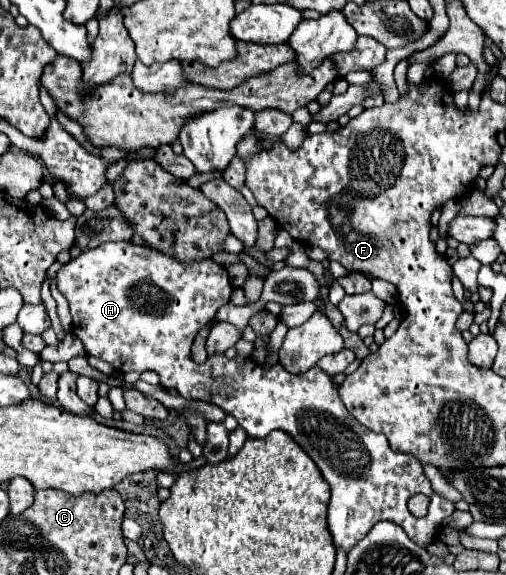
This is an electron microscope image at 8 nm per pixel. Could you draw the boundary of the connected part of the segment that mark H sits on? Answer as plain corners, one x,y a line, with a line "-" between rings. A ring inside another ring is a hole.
129,241
103,243
91,251
83,251
77,259
65,263
57,273
57,287
69,301
69,311
73,317
71,331
75,337
81,339
87,355
107,361
119,373
155,371
161,385
167,389
177,389
183,399
207,401
233,415
239,427
249,437
263,439
273,429
289,433
295,443
299,443
299,447
313,459
323,479
331,487
329,531
333,535
335,547
343,547
345,551
349,551
379,521
393,521
401,525
409,539
413,539
419,547
427,547
437,537
443,519
447,519
455,511
455,505
451,501
431,489
431,483
423,475
421,463
415,457
393,451
383,433
373,433
353,419
353,415
343,407
343,401
339,399
337,387
333,385
331,377
319,367
311,367
305,373
293,375
279,363
263,367
251,357
239,355
229,359
225,357
225,353
215,353
201,365
191,359
191,345
199,329
213,319
213,313
217,313
221,305
229,303
233,291
225,267
217,265
215,261
203,259
181,263
171,255
159,253
149,247
137,247
-
415,493
423,493
431,499
429,511
421,519
413,517
407,509
407,501

